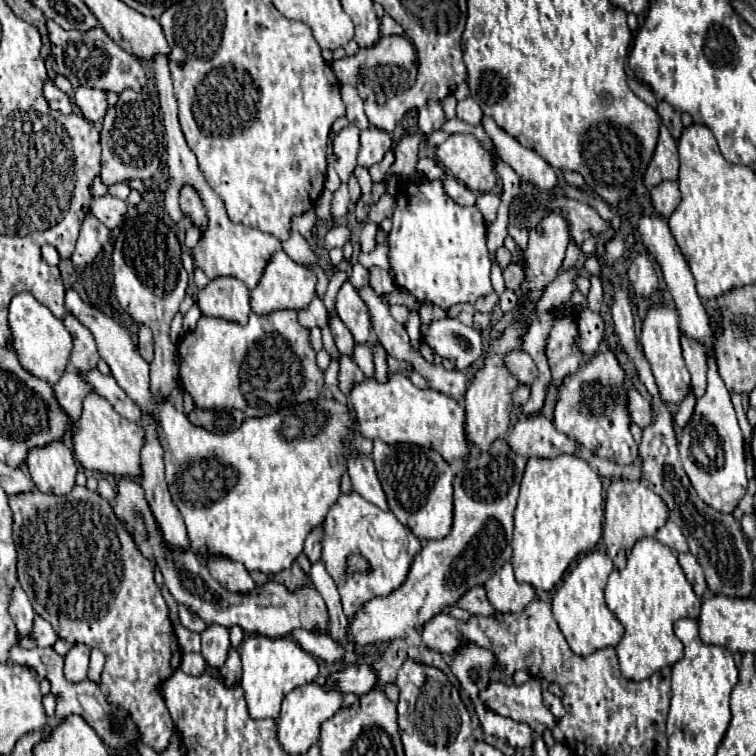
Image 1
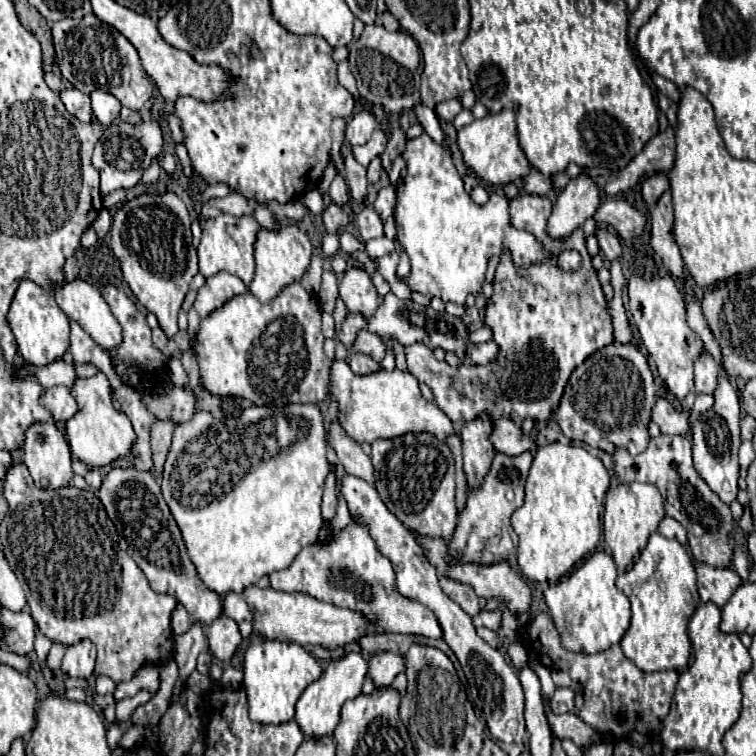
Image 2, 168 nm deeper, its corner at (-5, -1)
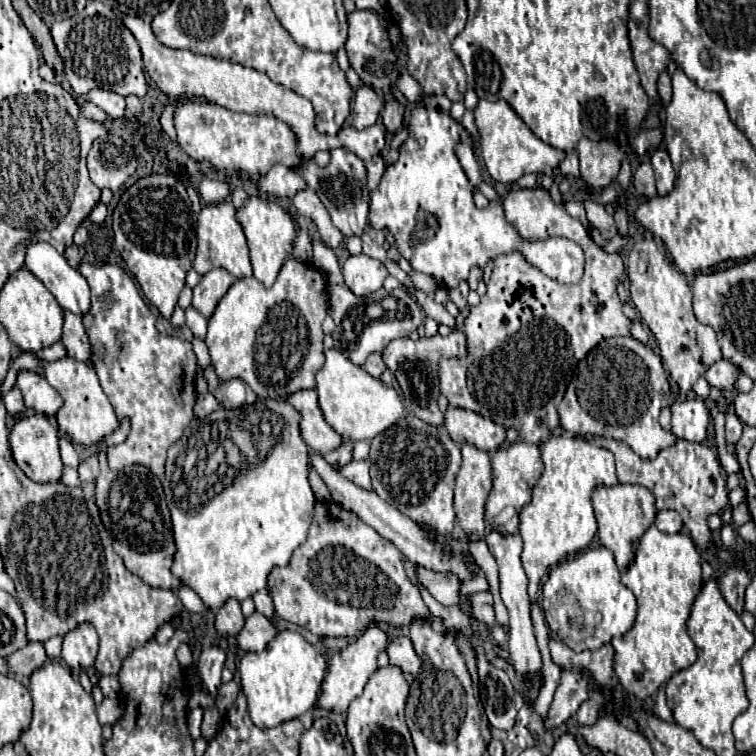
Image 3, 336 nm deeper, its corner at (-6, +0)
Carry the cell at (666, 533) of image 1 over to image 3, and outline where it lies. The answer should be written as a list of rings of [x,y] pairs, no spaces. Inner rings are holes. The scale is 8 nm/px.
[[[661,510],[661,512],[657,512],[655,526],[657,526],[661,532],[675,534],[675,532],[681,532],[681,530],[683,530],[683,520],[681,520],[681,516],[679,516],[677,512],[673,512],[673,510]]]

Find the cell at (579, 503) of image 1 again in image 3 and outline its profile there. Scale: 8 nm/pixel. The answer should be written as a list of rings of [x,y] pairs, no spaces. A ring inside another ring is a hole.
[[[551,436],[541,446],[545,470],[533,488],[533,500],[521,508],[519,534],[523,538],[523,568],[528,578],[528,595],[538,602],[539,582],[543,574],[567,558],[581,552],[597,534],[597,520],[591,504],[591,494],[597,486],[615,486],[613,454],[605,448],[589,444],[579,438]]]

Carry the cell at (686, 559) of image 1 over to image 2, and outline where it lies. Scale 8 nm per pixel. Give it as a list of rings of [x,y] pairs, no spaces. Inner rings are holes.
[[[696,565],[698,573],[698,591],[702,603],[714,601],[718,607],[724,607],[726,601],[732,597],[734,589],[742,583],[740,575],[732,567],[710,567],[710,565]]]

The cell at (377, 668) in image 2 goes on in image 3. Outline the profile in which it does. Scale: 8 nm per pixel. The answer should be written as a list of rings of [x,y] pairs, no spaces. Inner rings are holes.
[[[397,636],[389,648],[387,648],[387,654],[389,654],[389,664],[391,666],[397,666],[401,668],[403,672],[409,672],[409,674],[415,674],[421,666],[415,650],[413,650],[413,644],[409,638],[405,636]]]

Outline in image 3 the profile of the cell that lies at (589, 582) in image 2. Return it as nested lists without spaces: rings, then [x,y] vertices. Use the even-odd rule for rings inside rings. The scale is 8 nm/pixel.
[[[587,548],[573,560],[559,564],[551,570],[549,580],[543,584],[541,608],[553,634],[561,638],[573,652],[595,650],[609,644],[615,636],[625,634],[635,622],[635,596],[621,584],[619,570],[611,550]]]

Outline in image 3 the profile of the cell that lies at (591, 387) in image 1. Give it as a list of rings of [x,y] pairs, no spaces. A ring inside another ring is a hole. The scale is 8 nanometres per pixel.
[[[609,338],[595,346],[577,372],[559,404],[559,422],[571,434],[607,436],[621,440],[645,460],[653,460],[659,450],[677,438],[659,426],[659,412],[671,402],[671,388],[661,358],[635,338]]]

